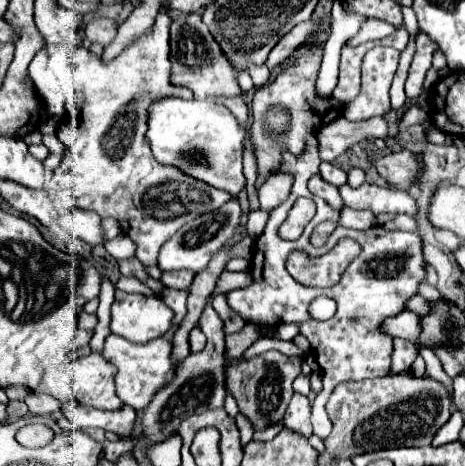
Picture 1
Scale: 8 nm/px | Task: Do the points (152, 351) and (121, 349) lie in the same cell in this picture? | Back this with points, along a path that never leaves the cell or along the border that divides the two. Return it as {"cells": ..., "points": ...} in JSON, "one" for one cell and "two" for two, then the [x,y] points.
{"cells":"one","points":[[137,352]]}

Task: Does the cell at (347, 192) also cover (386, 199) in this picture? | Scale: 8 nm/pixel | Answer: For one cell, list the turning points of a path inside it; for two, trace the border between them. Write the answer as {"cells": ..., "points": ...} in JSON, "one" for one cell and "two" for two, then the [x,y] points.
{"cells":"one","points":[[366,198]]}

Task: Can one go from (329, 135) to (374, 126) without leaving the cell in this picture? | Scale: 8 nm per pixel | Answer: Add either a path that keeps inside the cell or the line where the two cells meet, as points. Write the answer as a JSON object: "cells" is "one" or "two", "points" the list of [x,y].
{"cells":"one","points":[[330,133]]}

